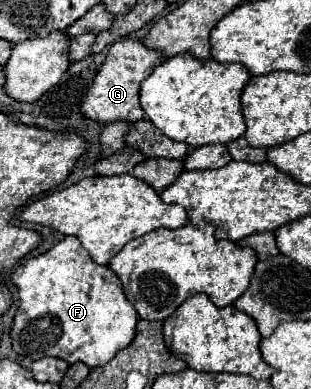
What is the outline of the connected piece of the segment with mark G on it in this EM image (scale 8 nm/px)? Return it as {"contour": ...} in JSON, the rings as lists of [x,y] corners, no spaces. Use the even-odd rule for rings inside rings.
{"contour":[[[138,39],[116,41],[108,49],[100,71],[96,73],[94,83],[92,83],[90,91],[86,93],[86,97],[82,101],[82,115],[86,119],[94,119],[94,121],[104,123],[104,125],[106,123],[114,123],[114,121],[134,123],[134,121],[144,119],[144,111],[142,111],[140,101],[138,101],[138,89],[140,89],[140,83],[160,63],[164,63],[162,55],[158,55],[158,51],[146,49]]]}

